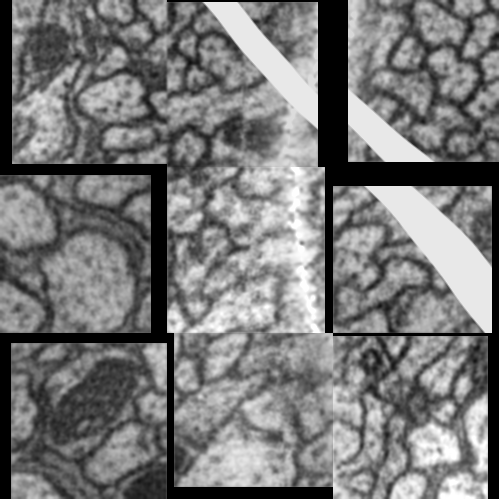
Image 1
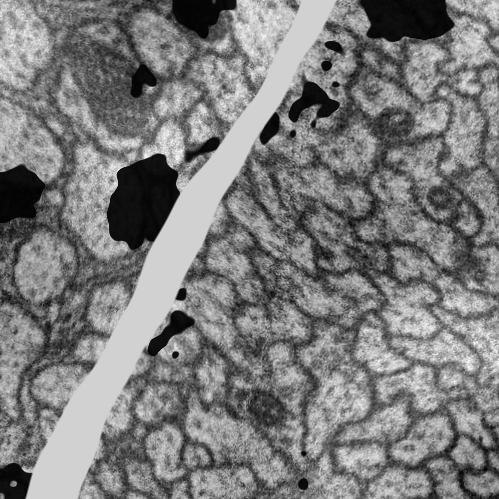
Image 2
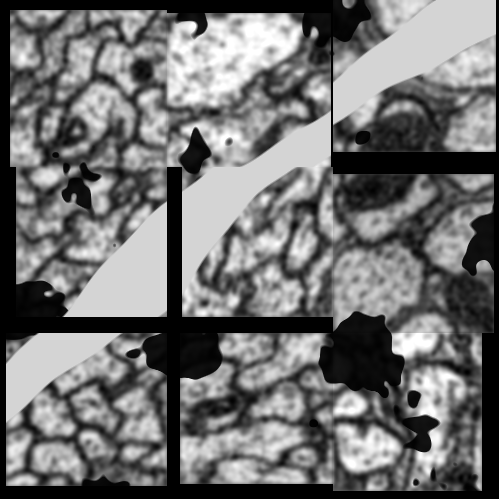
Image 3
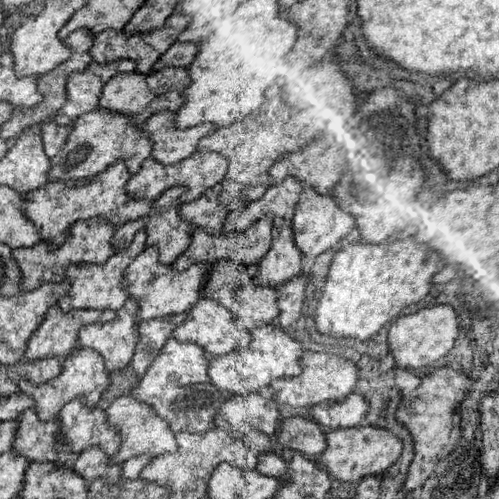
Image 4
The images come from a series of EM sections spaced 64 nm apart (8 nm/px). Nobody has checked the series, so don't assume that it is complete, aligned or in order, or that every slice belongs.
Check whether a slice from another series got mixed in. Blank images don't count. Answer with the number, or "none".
none

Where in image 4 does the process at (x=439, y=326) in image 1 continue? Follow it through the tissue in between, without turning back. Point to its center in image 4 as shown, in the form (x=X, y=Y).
(x=0, y=213)

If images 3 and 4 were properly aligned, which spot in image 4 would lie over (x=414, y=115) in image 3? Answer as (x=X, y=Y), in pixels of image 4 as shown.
(x=402, y=101)

